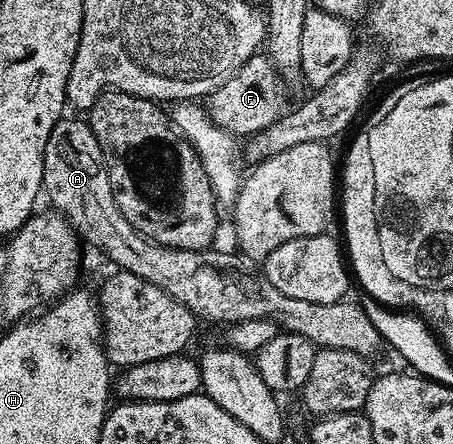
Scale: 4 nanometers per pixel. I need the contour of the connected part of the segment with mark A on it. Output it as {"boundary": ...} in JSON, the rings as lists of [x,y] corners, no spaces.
{"boundary":[[[62,118],[51,130],[47,148],[43,152],[44,197],[54,211],[75,229],[84,241],[102,250],[117,270],[126,270],[179,300],[198,319],[232,324],[243,320],[271,320],[282,331],[298,334],[322,350],[355,352],[367,359],[374,357],[383,339],[367,312],[356,301],[342,300],[331,304],[311,304],[311,300],[295,300],[283,296],[275,284],[266,280],[264,273],[252,274],[233,263],[229,254],[218,248],[199,250],[173,250],[144,238],[119,212],[107,176],[105,155],[91,132],[88,121]]]}

